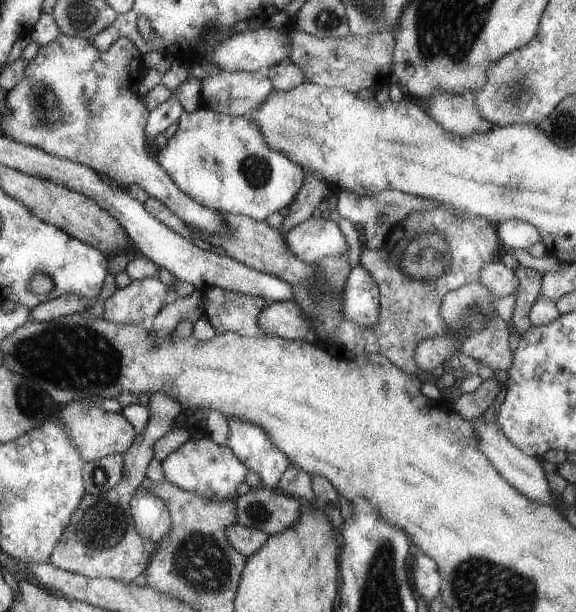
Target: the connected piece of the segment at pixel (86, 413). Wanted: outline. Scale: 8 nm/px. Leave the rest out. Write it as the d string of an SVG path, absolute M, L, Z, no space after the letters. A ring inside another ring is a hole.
M92 401L68 402L58 413L59 421L69 433L71 442L78 450L84 463L110 454L123 454L133 444L136 433L132 424L121 414L104 411Z

